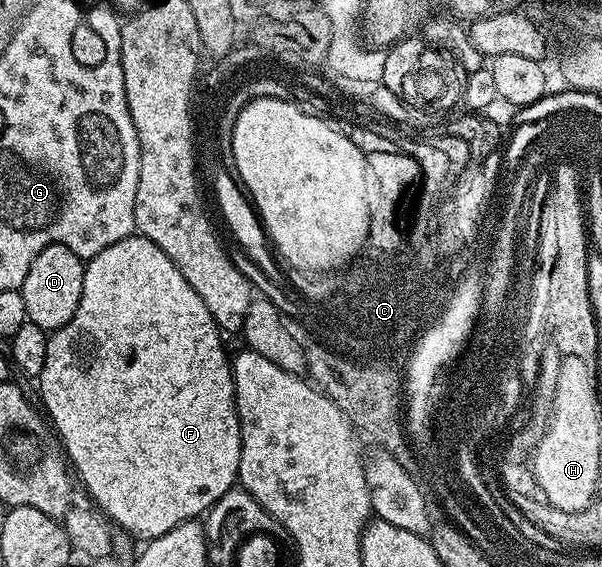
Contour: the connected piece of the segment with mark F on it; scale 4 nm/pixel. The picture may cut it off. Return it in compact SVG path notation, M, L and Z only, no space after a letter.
M133 233L129 237L117 241L117 245L109 245L109 249L101 249L101 253L97 253L92 259L86 260L83 269L83 284L81 285L81 301L77 301L77 313L73 313L73 317L69 317L69 321L65 325L61 325L56 331L50 332L47 336L45 369L39 374L37 380L39 391L43 394L43 403L41 402L42 410L45 412L50 426L57 432L58 442L61 444L62 450L65 452L74 474L77 476L77 479L77 474L79 474L79 479L83 482L84 489L91 494L92 500L90 499L90 502L94 504L112 524L115 522L117 526L124 527L131 535L140 535L143 541L150 541L161 537L165 533L169 533L169 529L173 529L177 525L181 525L190 519L199 519L228 489L236 486L239 478L241 429L239 428L239 418L237 417L237 409L235 408L235 386L233 385L233 373L231 372L232 360L229 358L229 355L227 359L227 351L223 348L223 339L219 335L222 335L221 329L215 324L215 318L211 316L209 309L205 309L205 301L201 301L201 297L193 289L193 285L189 285L189 281L185 281L181 269L177 269L177 265L173 261L169 261L169 257L156 243L149 241L141 234Z

